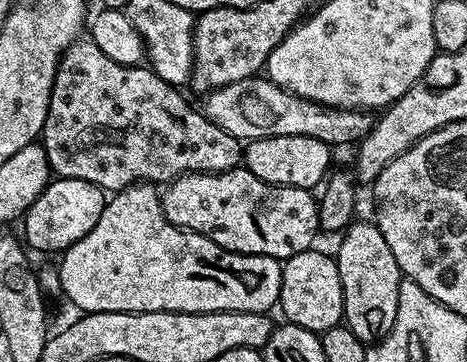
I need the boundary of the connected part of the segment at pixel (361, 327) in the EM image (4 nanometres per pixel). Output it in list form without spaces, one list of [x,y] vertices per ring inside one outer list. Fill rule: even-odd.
[[[359,219],[341,233],[336,251],[338,269],[340,270],[340,286],[344,294],[342,315],[345,327],[360,338],[360,342],[373,346],[383,340],[392,330],[396,322],[396,310],[400,306],[400,286],[403,274],[388,250],[388,242],[384,242],[384,234],[380,234],[377,223]]]

